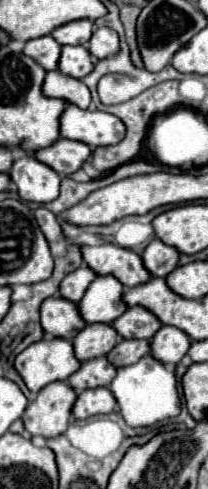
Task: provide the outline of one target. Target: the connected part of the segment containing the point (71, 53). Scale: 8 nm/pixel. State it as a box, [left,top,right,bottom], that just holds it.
[59,45,93,79]

